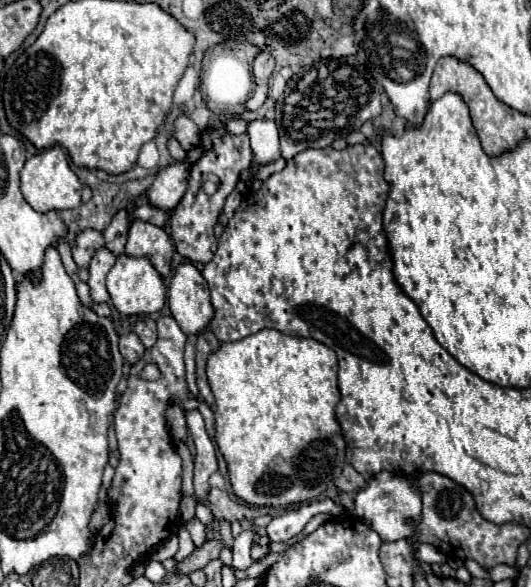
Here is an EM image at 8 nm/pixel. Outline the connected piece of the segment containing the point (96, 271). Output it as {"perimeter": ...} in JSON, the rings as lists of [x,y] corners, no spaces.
{"perimeter":[[[99,250],[99,254],[95,254],[95,258],[91,260],[91,266],[89,266],[89,290],[91,290],[91,300],[95,304],[101,304],[101,302],[109,302],[109,294],[107,294],[107,288],[105,288],[105,278],[109,274],[109,270],[113,268],[115,264],[115,256],[109,252],[109,250]]]}

